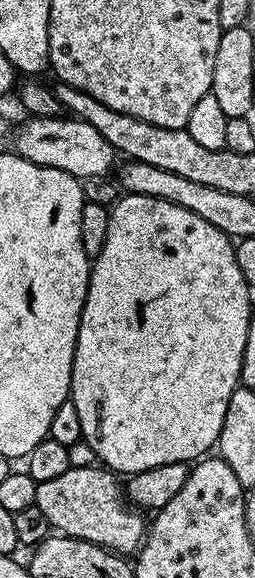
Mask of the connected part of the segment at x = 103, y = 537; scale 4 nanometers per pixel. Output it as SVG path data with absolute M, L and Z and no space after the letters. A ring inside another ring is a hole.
M72 465L61 477L37 483L34 506L49 517L49 525L56 532L98 543L124 557L134 556L143 546L145 519L143 523L142 514L129 502L120 476L102 465L94 466Z

